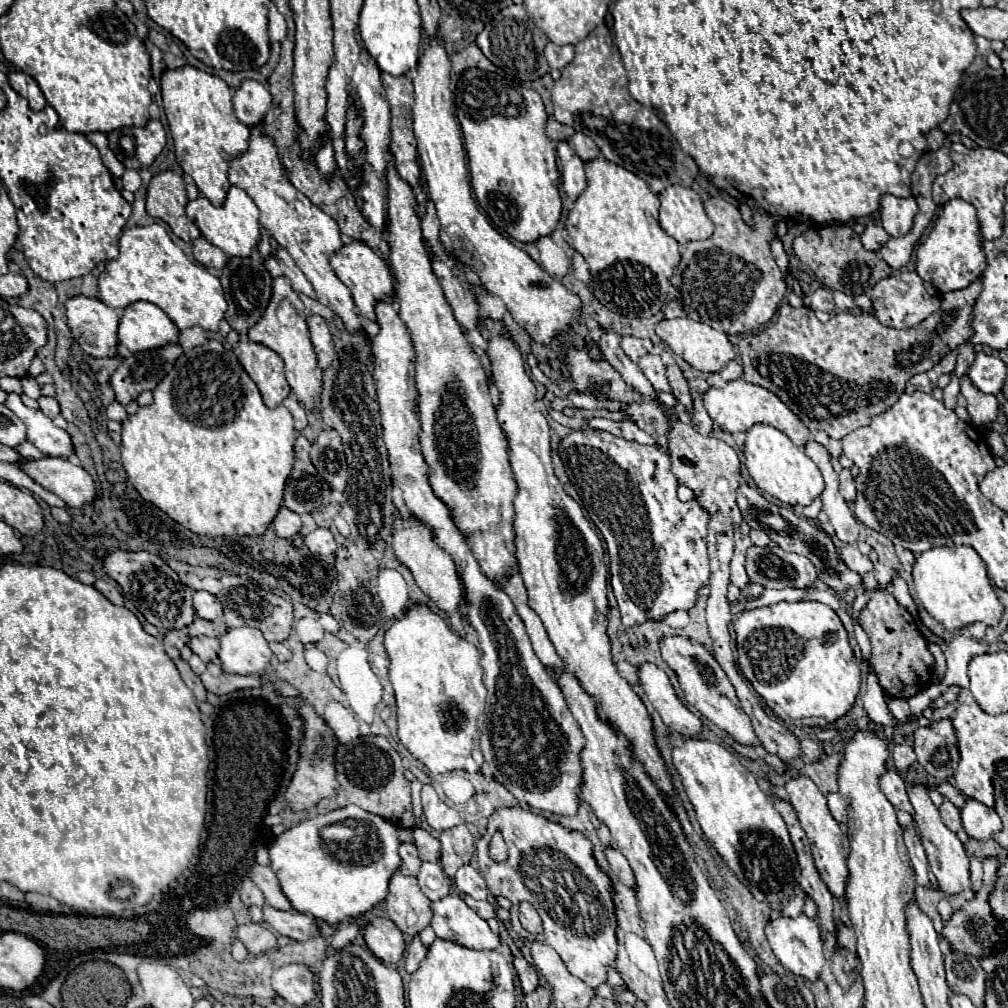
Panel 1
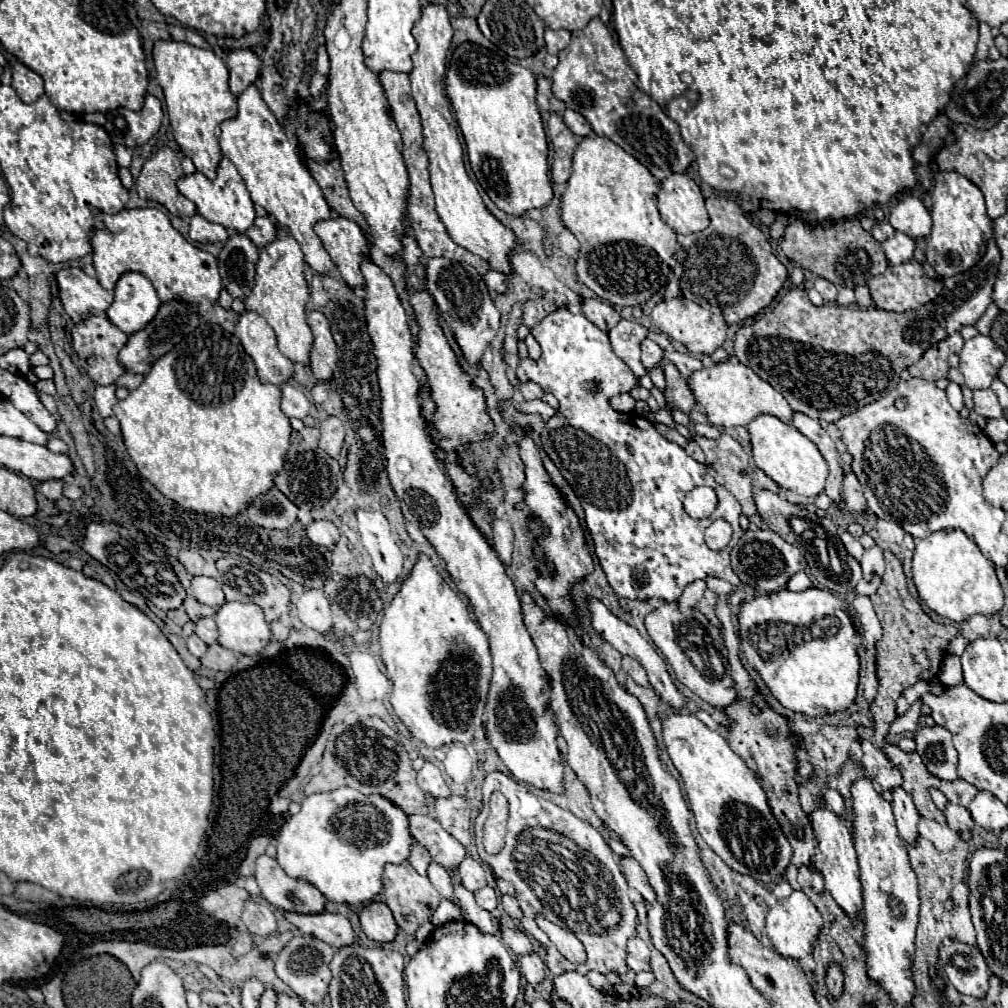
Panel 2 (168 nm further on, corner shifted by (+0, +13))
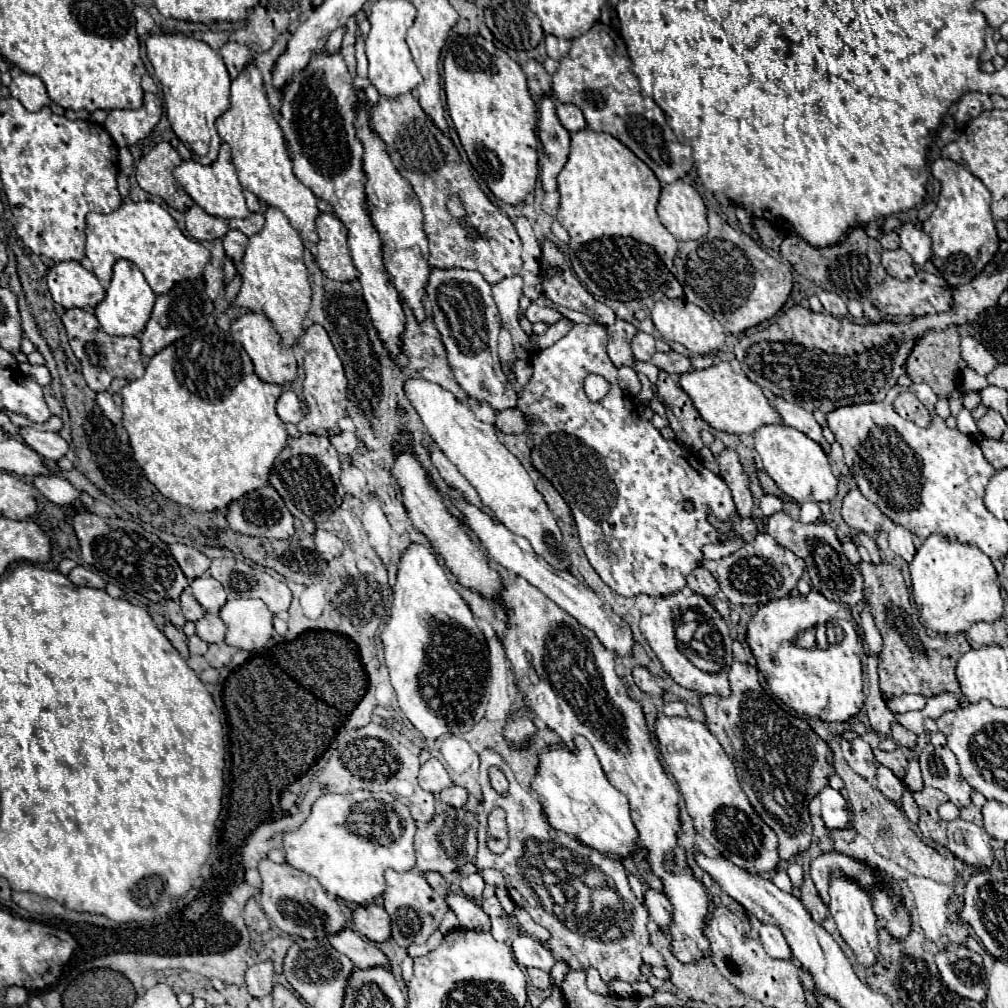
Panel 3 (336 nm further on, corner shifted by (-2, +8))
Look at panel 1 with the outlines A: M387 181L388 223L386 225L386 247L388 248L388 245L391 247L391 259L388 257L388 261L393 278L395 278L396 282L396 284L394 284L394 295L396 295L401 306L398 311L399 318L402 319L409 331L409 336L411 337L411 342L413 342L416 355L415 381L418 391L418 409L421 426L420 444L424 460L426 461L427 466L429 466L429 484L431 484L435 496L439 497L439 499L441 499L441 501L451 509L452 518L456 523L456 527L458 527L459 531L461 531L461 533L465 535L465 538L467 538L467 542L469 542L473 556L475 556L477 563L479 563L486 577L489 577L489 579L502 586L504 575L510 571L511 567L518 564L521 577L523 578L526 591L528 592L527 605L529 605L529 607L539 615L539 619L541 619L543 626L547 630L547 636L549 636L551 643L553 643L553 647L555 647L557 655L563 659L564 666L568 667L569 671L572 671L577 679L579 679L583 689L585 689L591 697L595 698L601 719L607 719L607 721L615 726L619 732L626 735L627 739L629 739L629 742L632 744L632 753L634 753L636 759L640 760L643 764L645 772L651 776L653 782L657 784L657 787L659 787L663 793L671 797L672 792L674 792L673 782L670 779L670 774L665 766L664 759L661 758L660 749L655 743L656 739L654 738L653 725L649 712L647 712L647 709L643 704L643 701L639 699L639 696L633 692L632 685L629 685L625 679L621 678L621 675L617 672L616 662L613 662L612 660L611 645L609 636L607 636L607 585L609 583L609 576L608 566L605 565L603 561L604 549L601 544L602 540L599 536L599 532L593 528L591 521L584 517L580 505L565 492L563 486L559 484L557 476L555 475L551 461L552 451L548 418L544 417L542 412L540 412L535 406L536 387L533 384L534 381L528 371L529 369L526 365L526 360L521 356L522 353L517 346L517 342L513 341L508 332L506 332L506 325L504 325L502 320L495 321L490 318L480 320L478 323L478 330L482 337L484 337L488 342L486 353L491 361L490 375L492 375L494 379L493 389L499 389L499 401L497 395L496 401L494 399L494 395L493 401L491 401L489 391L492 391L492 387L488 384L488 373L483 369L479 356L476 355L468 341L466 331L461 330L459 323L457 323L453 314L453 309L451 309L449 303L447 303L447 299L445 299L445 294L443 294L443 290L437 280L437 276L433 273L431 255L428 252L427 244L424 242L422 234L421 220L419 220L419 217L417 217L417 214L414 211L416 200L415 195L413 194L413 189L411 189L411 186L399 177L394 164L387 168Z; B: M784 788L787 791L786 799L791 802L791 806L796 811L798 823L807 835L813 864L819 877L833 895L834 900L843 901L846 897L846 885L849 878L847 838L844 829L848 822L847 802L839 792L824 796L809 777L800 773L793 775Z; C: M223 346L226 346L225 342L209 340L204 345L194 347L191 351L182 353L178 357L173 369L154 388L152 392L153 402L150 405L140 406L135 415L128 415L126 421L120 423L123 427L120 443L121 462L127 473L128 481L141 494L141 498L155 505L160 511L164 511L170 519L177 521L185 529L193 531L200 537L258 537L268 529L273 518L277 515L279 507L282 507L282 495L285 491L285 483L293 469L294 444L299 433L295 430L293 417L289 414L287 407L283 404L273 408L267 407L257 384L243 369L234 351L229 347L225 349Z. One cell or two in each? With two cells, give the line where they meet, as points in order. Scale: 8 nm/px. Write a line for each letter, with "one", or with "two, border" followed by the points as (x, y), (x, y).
A: two, border (496, 401), (496, 421), (507, 440), (507, 454), (516, 486), (512, 522), (516, 563)
B: two, border (826, 796), (830, 814), (844, 827)
C: one

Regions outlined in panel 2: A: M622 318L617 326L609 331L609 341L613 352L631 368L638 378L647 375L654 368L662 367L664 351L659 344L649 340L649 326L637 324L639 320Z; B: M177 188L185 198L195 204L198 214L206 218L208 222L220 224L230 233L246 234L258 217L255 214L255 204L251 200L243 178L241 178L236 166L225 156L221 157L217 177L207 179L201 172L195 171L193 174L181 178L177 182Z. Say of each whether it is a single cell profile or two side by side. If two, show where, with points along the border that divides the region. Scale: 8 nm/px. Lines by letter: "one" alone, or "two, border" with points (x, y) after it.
A: two, border (646, 336), (640, 342), (639, 359), (647, 371)
B: one

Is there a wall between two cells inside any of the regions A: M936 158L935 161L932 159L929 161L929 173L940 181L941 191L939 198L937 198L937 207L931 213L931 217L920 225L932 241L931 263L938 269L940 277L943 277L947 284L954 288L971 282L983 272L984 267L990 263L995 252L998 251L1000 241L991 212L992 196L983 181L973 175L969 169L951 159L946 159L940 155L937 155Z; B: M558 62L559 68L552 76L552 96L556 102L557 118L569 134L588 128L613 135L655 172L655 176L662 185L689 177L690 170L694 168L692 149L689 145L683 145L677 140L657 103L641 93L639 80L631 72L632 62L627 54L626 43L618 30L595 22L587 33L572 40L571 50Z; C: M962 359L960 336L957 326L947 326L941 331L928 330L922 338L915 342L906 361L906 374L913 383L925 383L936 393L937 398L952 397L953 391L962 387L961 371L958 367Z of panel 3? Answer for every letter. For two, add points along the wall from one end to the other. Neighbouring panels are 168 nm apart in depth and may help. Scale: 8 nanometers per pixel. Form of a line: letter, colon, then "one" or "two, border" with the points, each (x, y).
A: one
B: two, border (555, 100), (558, 99), (561, 102), (571, 102), (574, 104), (582, 113), (587, 127)
C: one

